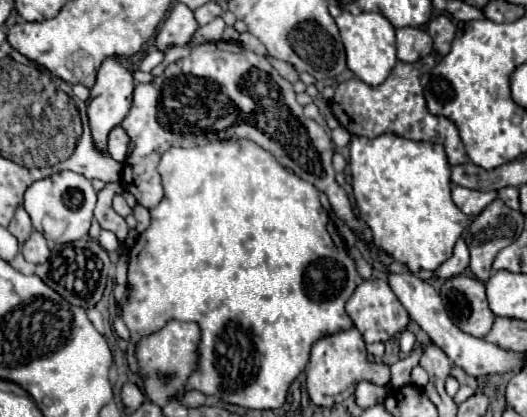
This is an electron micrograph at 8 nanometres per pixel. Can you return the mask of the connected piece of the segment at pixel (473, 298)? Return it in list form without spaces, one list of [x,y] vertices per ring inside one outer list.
[[[459,274],[459,276],[447,278],[439,294],[449,318],[463,332],[475,338],[483,338],[491,330],[497,316],[491,312],[487,304],[483,282],[479,282],[477,278]]]

